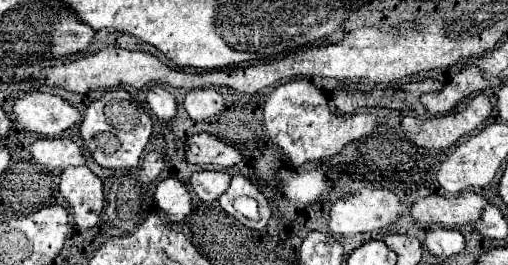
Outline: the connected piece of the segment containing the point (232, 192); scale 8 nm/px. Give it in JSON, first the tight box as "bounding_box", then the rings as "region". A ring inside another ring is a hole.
{"bounding_box":[218,175,270,231],"region":[[[232,175],[232,183],[230,183],[230,187],[222,193],[222,197],[218,199],[218,203],[220,203],[220,207],[222,207],[228,215],[240,219],[240,223],[242,223],[244,227],[254,229],[254,231],[262,231],[262,229],[266,227],[268,219],[270,219],[270,205],[268,205],[268,201],[266,201],[266,197],[264,197],[246,177],[242,177],[242,175]],[[238,197],[252,197],[252,199],[258,201],[258,207],[260,207],[260,221],[258,221],[258,223],[248,221],[248,219],[244,219],[242,215],[238,215],[238,211],[234,209],[234,201],[236,201]]]}

